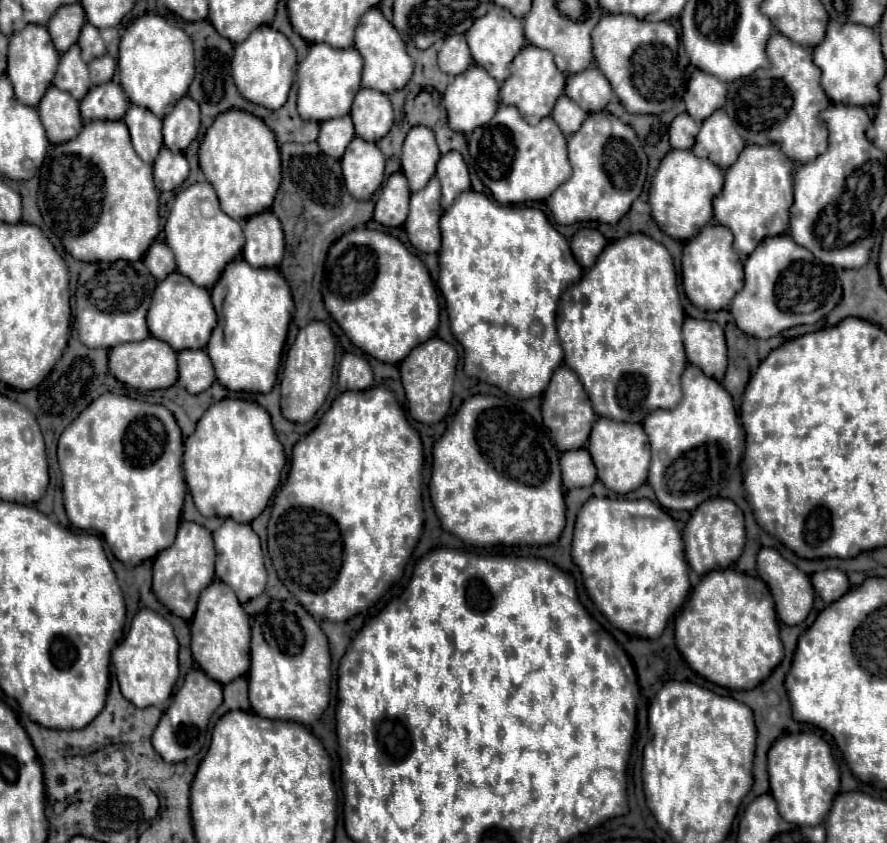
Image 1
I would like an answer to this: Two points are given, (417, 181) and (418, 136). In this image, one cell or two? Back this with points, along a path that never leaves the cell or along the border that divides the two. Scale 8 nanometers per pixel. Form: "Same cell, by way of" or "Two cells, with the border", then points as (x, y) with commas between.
Same cell, by way of (416, 180), (409, 151)

